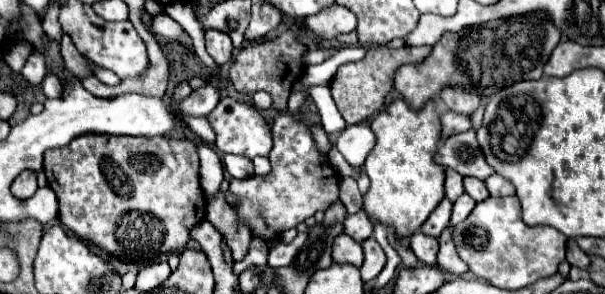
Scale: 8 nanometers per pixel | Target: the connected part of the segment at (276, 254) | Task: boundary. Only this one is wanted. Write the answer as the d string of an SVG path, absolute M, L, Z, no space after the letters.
M307 232L297 234L297 238L295 238L291 244L281 244L281 242L279 242L273 250L269 250L269 264L273 264L275 268L289 266L291 260L293 260L293 256L297 254L297 250L303 246L305 236L307 236Z

